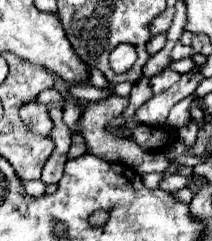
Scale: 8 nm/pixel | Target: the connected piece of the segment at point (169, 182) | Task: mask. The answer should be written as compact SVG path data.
M166 174L166 176L162 178L162 190L166 190L166 192L176 192L176 190L184 188L190 180L192 180L192 178L188 178L188 176L180 176L180 174Z

